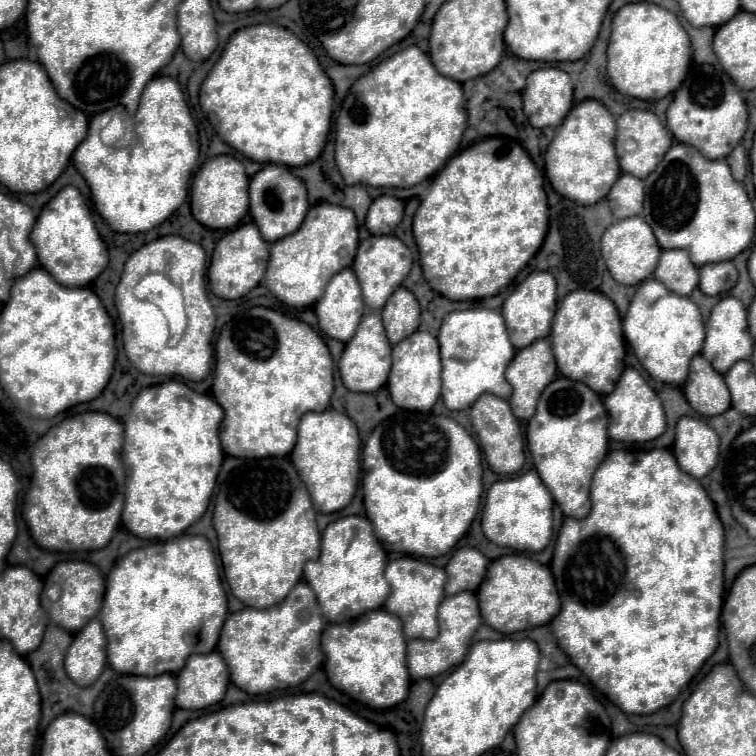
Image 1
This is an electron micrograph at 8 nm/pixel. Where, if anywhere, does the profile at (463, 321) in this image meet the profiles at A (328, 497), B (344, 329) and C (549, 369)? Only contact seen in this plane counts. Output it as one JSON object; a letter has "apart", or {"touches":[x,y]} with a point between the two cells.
{"A":"apart","B":"apart","C":{"touches":[505,376]}}

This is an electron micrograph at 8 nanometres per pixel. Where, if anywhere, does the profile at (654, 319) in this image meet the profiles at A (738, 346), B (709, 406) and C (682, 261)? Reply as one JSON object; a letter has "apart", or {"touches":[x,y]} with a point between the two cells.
{"A":{"touches":[704,337]},"B":{"touches":[688,368]},"C":{"touches":[669,288]}}

